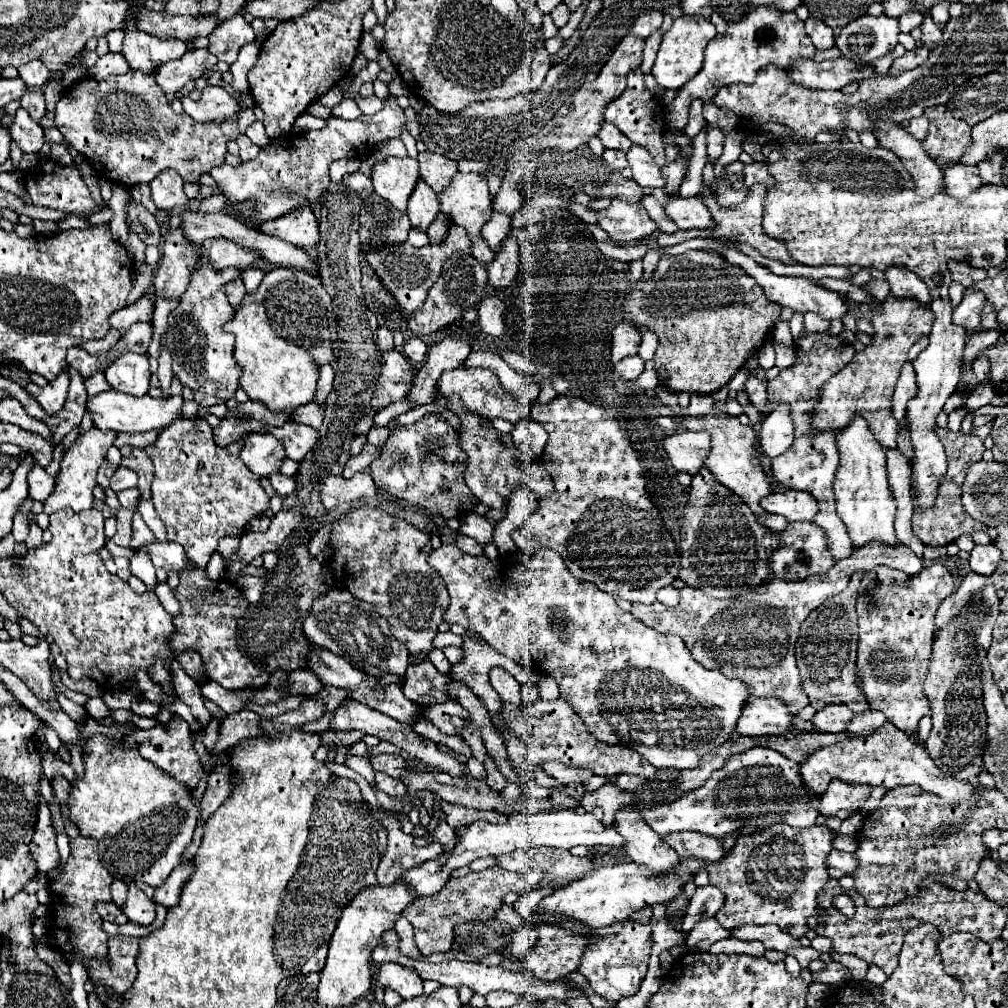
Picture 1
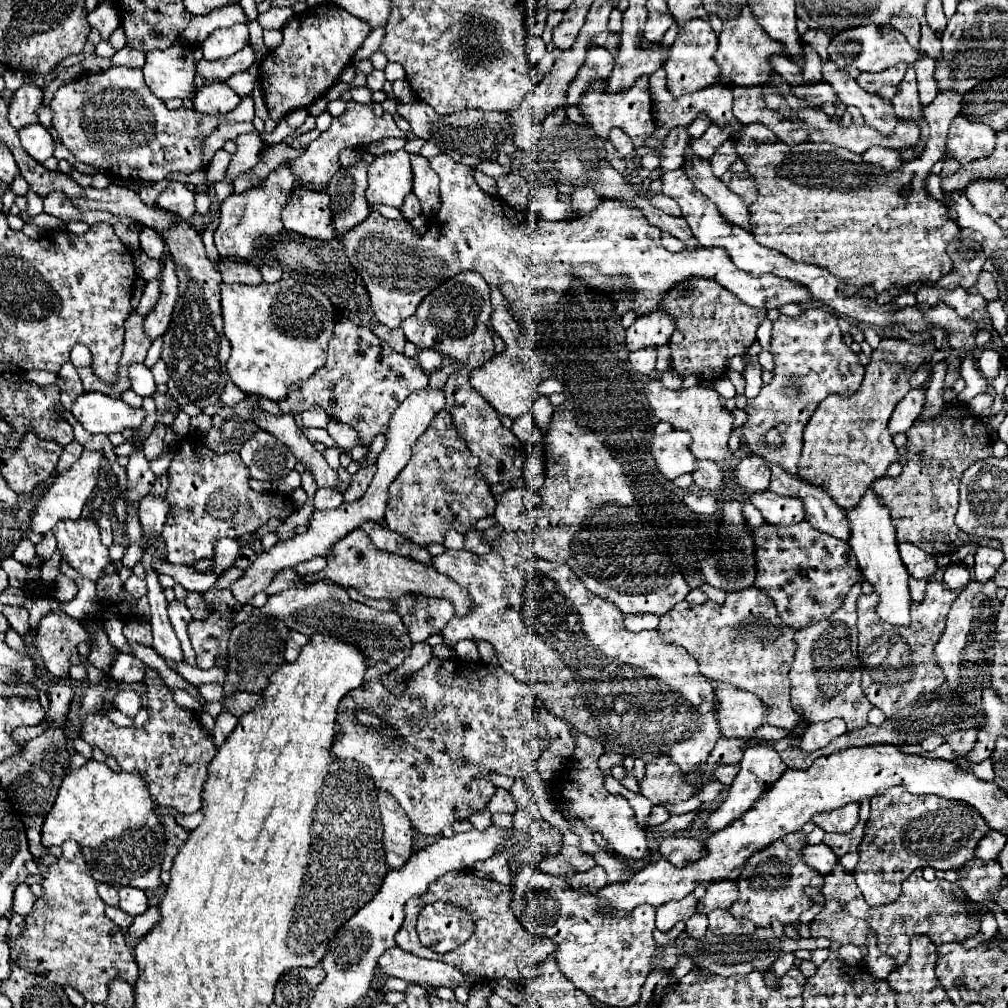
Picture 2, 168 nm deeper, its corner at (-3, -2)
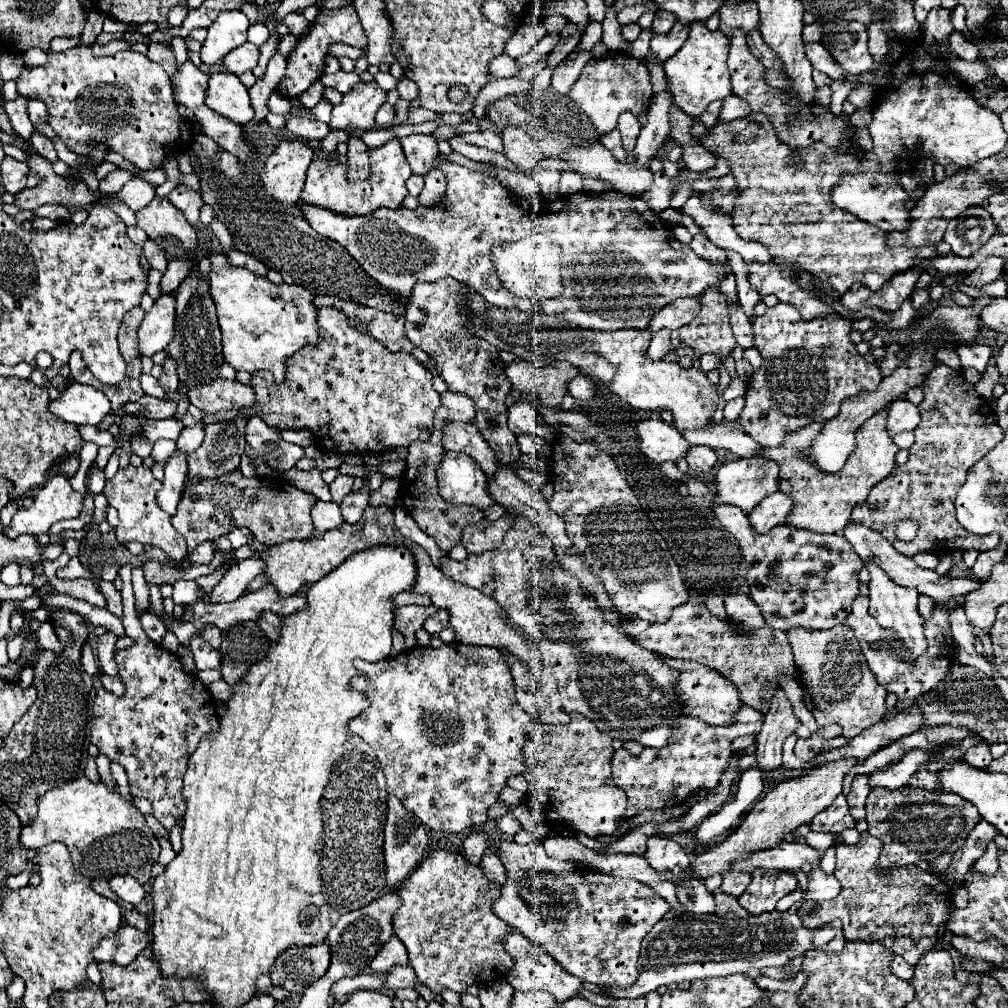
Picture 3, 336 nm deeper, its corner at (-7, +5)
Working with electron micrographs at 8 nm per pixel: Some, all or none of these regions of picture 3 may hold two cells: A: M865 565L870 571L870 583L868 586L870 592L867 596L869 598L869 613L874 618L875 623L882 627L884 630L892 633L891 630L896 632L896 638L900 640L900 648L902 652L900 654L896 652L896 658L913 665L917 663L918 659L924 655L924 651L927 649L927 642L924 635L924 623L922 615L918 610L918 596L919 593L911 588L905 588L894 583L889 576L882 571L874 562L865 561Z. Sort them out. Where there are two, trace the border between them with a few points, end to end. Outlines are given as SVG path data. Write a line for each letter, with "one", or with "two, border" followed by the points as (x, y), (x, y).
A: one

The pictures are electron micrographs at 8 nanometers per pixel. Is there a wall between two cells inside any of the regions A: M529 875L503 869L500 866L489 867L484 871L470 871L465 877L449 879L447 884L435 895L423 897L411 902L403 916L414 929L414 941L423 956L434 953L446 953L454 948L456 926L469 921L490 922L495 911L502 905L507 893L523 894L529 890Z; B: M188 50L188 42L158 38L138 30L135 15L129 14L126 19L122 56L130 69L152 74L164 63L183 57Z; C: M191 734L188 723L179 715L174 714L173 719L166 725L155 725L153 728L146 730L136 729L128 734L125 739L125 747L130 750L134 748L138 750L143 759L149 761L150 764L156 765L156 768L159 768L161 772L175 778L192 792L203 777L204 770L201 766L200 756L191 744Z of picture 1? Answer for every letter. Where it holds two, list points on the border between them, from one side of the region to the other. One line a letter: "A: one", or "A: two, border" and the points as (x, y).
A: one
B: one
C: one

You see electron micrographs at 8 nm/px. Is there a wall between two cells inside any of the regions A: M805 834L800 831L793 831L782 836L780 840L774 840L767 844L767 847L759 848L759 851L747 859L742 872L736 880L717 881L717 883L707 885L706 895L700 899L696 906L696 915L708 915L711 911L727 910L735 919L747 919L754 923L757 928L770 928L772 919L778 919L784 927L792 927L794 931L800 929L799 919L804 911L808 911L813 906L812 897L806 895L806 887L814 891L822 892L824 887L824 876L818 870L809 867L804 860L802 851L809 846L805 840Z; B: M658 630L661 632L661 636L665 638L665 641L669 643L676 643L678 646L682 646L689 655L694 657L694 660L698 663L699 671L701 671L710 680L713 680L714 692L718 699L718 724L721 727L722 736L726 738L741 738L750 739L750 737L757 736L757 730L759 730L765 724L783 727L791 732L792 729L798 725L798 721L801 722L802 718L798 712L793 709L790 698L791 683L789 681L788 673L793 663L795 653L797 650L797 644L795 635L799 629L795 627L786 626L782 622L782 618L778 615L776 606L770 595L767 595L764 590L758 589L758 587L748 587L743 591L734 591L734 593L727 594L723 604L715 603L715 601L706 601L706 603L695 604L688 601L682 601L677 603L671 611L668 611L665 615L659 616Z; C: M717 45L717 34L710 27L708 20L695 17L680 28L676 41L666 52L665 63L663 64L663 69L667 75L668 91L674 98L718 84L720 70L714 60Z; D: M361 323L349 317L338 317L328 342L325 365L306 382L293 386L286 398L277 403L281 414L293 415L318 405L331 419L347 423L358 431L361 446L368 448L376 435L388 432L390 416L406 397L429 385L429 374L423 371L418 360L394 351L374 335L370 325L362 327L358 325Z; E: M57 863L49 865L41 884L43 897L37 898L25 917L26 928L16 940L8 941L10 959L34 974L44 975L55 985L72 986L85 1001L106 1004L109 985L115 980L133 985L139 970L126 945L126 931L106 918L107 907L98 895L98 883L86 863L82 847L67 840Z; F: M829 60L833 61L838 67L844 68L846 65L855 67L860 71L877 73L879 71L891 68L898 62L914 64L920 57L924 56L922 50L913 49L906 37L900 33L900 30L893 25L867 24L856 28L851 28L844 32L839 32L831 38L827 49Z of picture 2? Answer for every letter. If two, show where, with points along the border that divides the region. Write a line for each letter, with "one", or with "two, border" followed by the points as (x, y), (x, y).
A: two, border (735, 880), (734, 884), (738, 895), (734, 902), (726, 909)
B: two, border (713, 680), (729, 682), (742, 690), (753, 692), (769, 710), (765, 716), (765, 723)
C: one
D: one
E: one
F: one

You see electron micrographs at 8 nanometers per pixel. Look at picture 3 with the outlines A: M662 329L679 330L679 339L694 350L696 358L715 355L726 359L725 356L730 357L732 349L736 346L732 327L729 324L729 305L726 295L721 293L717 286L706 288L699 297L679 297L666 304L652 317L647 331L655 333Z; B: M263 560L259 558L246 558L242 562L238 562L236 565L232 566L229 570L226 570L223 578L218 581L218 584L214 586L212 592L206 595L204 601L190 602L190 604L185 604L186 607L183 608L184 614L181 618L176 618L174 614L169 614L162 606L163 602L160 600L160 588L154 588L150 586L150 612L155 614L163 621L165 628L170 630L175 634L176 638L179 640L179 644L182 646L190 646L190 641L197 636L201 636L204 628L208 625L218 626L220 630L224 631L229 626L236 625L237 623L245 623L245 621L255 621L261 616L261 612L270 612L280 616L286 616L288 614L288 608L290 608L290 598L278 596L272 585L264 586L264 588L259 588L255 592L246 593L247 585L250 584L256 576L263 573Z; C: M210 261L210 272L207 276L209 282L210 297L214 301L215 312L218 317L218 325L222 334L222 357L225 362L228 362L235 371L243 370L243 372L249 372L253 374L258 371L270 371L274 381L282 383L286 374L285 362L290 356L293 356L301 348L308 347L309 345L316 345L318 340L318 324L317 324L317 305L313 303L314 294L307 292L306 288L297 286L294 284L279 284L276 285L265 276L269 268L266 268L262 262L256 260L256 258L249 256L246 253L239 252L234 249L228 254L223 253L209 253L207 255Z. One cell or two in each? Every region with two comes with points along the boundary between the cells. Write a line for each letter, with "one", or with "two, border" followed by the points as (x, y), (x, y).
A: two, border (699, 297), (700, 310), (687, 324), (678, 329)
B: two, border (245, 593), (228, 602), (207, 603), (202, 601)
C: two, border (226, 254), (226, 258), (234, 265), (245, 267), (264, 276)

